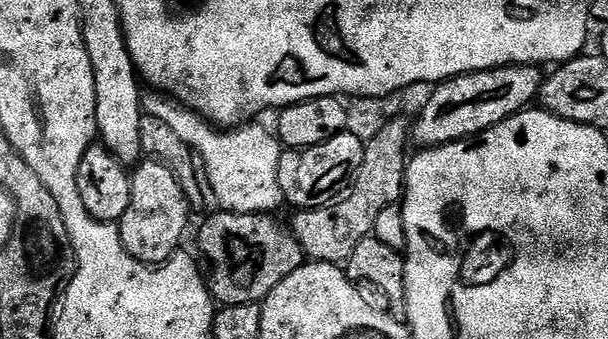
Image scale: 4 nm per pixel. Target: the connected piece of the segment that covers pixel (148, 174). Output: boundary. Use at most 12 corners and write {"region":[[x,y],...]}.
{"region":[[146,158],[117,221],[132,258],[179,251],[192,211],[176,174]]}

